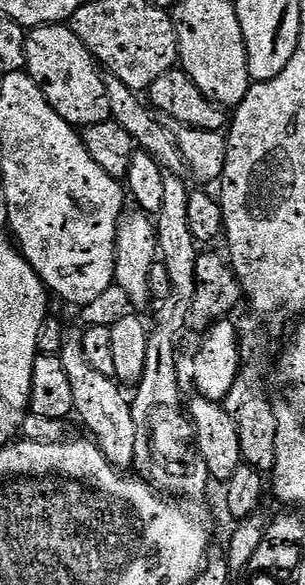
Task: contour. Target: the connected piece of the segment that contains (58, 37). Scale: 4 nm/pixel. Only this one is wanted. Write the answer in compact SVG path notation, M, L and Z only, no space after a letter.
M69 25L35 26L27 33L25 73L29 74L32 80L36 80L48 104L52 104L52 108L56 108L56 112L64 116L64 120L68 120L71 126L85 128L92 124L111 121L108 92L104 88L102 79L103 71L90 55L85 44L70 31Z

